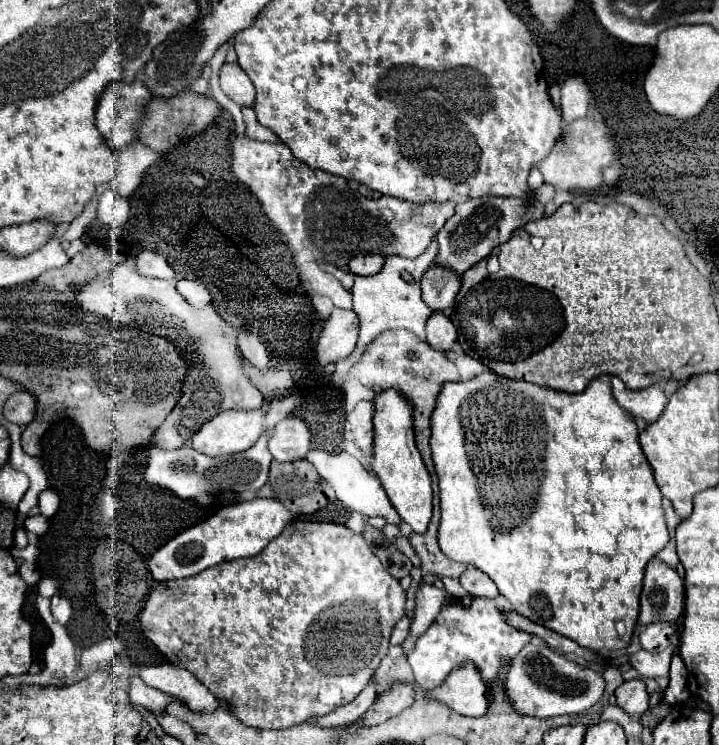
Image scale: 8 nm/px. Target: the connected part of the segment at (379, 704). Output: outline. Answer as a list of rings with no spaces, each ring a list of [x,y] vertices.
[[[396,682],[384,696],[380,696],[374,706],[362,716],[364,724],[380,724],[392,716],[396,716],[398,712],[402,712],[406,706],[410,706],[414,700],[414,692],[412,686],[408,684],[400,684]]]

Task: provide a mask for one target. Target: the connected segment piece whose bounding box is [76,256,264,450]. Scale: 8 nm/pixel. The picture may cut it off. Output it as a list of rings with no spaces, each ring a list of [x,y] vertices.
[[[128,256],[124,262],[116,264],[112,270],[108,272],[102,272],[100,276],[92,278],[90,282],[84,282],[82,286],[76,288],[76,304],[92,314],[92,316],[100,316],[100,318],[108,318],[108,320],[114,320],[114,322],[120,322],[124,326],[138,326],[138,328],[144,328],[146,332],[150,334],[160,334],[160,336],[166,336],[166,338],[172,338],[174,342],[178,342],[184,350],[184,356],[190,358],[192,362],[192,368],[188,372],[188,378],[184,382],[184,388],[182,388],[182,398],[180,402],[176,404],[176,408],[172,410],[172,414],[162,422],[162,426],[154,432],[154,444],[162,448],[162,444],[166,446],[166,450],[174,450],[174,448],[180,448],[184,444],[190,442],[192,434],[206,422],[210,420],[212,416],[216,416],[218,412],[222,410],[230,410],[230,408],[236,408],[236,410],[256,410],[262,406],[262,400],[264,396],[250,384],[250,380],[244,376],[242,368],[240,368],[240,362],[238,362],[238,344],[236,344],[236,336],[240,334],[242,330],[242,322],[226,312],[226,310],[218,310],[214,306],[206,306],[202,310],[198,308],[192,308],[176,290],[176,286],[172,282],[166,282],[166,280],[158,280],[158,278],[148,278],[148,276],[142,276],[138,270],[136,270],[136,262],[134,262],[134,256]]]

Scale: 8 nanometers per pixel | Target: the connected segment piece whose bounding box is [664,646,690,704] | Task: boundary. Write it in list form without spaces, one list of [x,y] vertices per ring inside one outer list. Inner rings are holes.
[[[676,646],[674,656],[672,656],[672,668],[670,668],[670,686],[664,692],[664,702],[682,704],[688,696],[690,696],[690,692],[686,688],[686,668],[684,668],[684,662],[682,662],[678,646]]]

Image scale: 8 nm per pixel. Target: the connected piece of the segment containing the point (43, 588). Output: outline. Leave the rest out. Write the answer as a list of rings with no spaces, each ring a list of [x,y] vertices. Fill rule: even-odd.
[[[42,576],[42,580],[38,582],[38,592],[46,598],[52,598],[58,592],[58,582],[52,576]]]

